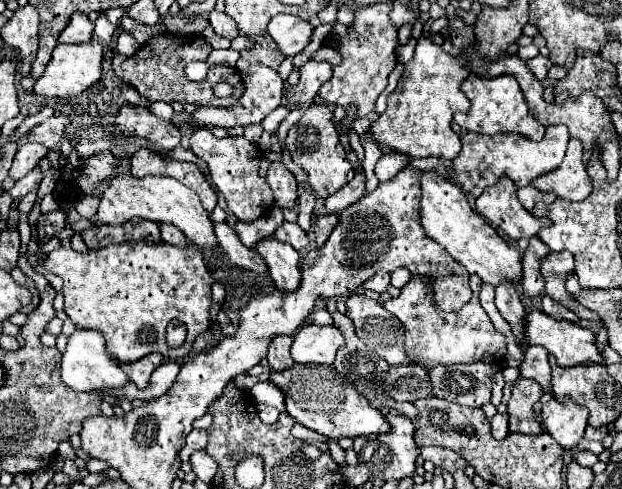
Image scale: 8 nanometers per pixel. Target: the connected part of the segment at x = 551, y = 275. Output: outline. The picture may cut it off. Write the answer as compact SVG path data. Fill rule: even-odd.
M562 251L562 253L550 253L544 261L542 261L542 277L546 281L546 293L556 299L558 303L566 305L570 311L574 311L580 319L588 319L594 323L600 323L598 315L594 315L594 311L582 307L578 301L572 299L572 295L566 291L564 283L566 277L574 271L574 257L570 255L570 251Z

